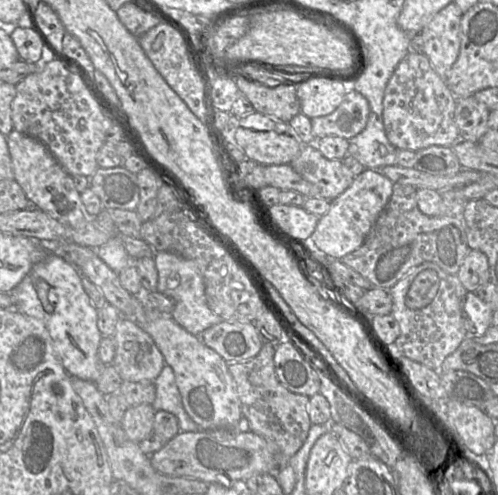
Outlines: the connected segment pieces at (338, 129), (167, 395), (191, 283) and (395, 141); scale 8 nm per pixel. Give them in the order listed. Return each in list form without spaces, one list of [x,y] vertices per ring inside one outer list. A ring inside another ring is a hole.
[[[354,83],[348,85],[350,90],[334,112],[311,119],[316,140],[330,135],[350,140],[364,130],[370,114],[368,100],[354,89]]]
[[[165,364],[153,383],[156,389],[156,398],[152,403],[152,407],[155,411],[167,411],[174,414],[178,419],[180,432],[199,431],[200,428],[183,407],[173,369]]]
[[[155,252],[153,258],[158,272],[157,292],[173,299],[174,309],[170,316],[182,328],[198,336],[204,330],[223,321],[207,304],[204,280],[198,265],[193,260],[174,252]]]
[[[410,50],[394,70],[385,89],[383,121],[390,143],[400,150],[418,151],[432,145],[452,146],[459,138],[455,122],[457,98],[433,69],[428,57]]]

